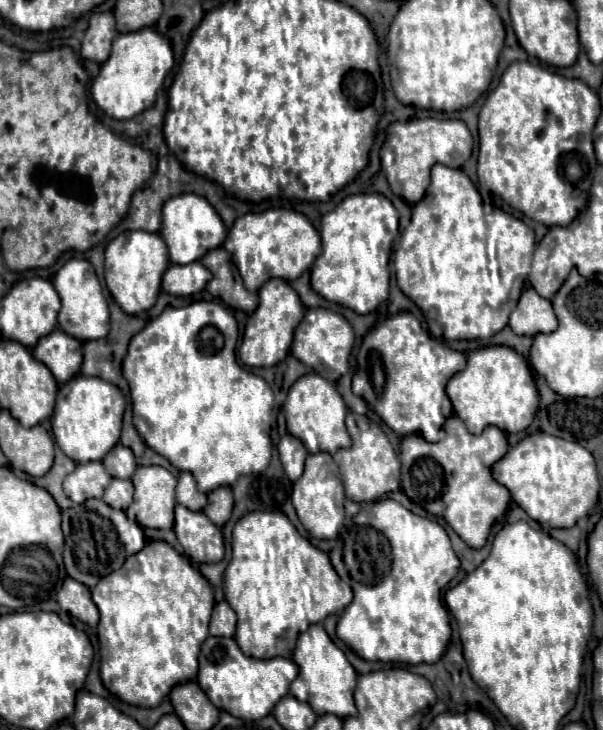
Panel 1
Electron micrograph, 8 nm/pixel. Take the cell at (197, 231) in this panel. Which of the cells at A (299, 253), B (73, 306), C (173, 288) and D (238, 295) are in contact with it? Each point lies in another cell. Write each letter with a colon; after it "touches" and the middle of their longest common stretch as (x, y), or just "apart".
A: touches (225, 237)
B: apart
C: touches (185, 264)
D: touches (210, 250)

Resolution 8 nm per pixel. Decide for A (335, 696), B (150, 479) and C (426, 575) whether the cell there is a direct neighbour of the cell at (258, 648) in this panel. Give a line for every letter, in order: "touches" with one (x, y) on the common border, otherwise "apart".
A: touches (301, 633)
B: apart
C: touches (350, 602)

